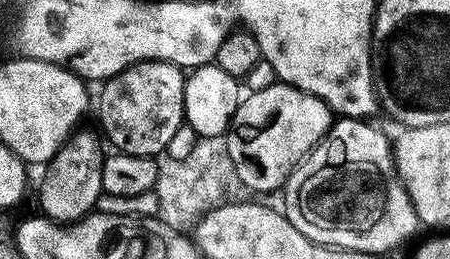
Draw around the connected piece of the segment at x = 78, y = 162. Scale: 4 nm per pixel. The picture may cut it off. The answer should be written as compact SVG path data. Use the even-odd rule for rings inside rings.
M79 131L68 136L56 156L43 168L44 184L40 187L40 207L44 211L41 212L61 225L75 223L89 214L99 204L104 190L102 165L106 155L105 152L100 152L101 140L96 140L88 131Z

